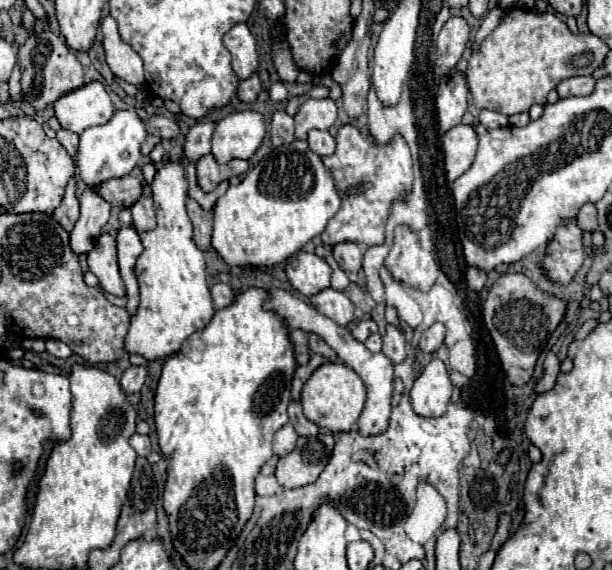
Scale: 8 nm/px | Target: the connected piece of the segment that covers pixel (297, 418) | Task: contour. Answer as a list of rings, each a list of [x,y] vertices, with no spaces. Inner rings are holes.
[[[291,401],[291,405],[289,405],[289,423],[293,425],[293,429],[299,435],[317,435],[317,431],[319,431],[319,427],[303,415],[301,403],[297,403],[297,401]]]

